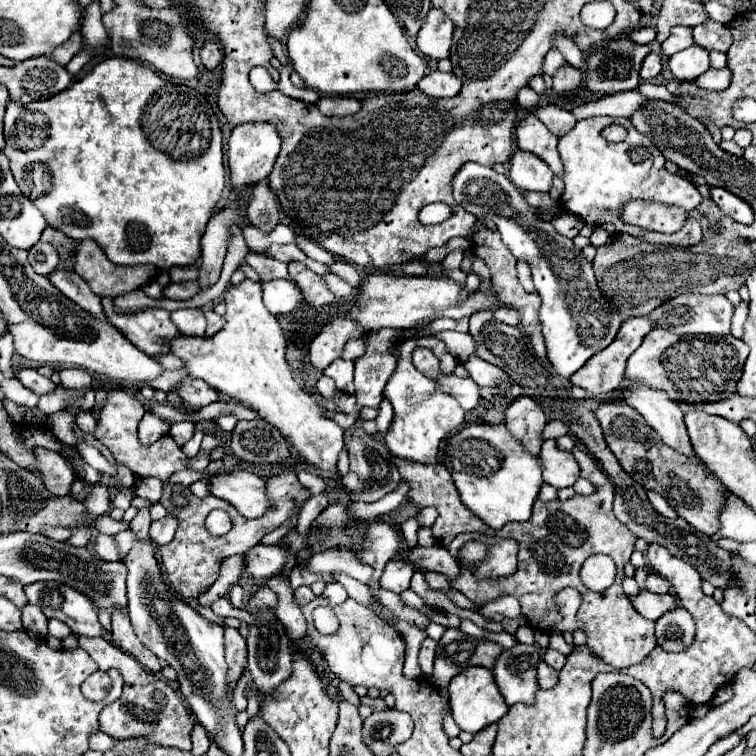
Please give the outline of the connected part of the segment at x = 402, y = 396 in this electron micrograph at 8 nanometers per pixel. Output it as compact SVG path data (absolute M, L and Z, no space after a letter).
M428 336L428 338L420 338L420 340L404 340L404 342L396 344L396 354L400 356L398 368L384 388L384 396L394 406L394 420L392 420L392 426L386 432L384 440L386 440L386 446L390 448L390 452L400 458L408 458L408 460L422 462L422 464L436 464L440 440L464 422L464 410L452 396L438 392L436 382L432 378L420 374L414 368L412 352L416 348L432 350L436 354L436 358L440 360L442 374L454 372L454 368L458 364L458 360L454 360L454 356L448 354L446 346L436 336Z

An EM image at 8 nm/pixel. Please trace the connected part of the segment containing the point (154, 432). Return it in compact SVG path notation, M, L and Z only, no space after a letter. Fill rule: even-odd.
M152 412L144 414L144 418L140 422L140 428L138 428L138 436L140 436L142 444L152 444L158 438L166 436L168 432L170 432L170 424L166 420L162 420L160 416L152 414Z

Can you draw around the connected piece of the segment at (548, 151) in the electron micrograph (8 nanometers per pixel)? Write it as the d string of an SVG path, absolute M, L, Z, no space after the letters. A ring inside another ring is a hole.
M528 116L518 122L516 142L518 142L518 148L540 156L556 176L564 174L562 162L560 162L560 156L556 150L558 138L536 116Z

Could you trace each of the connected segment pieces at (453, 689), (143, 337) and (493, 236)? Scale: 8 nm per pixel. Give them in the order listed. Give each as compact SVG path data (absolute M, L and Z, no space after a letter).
M474 666L474 668L466 668L464 672L460 672L448 686L448 692L450 692L450 708L452 708L452 716L456 720L456 724L470 732L470 734L476 734L480 732L482 728L498 722L506 712L508 712L508 706L506 702L502 700L502 694L498 692L498 686L494 684L494 678L492 678L492 672L486 670L486 668L480 668L480 666Z
M110 297L102 298L102 306L106 310L108 322L118 328L136 348L150 354L168 354L168 340L178 334L174 322L170 320L170 312L148 308L132 314L114 312L114 304Z
M482 228L476 232L474 236L474 244L470 244L470 248L474 250L474 254L484 260L484 264L490 268L490 274L492 274L492 288L494 292L498 294L498 300L504 304L504 306L512 306L520 312L520 324L526 332L526 336L530 338L532 346L534 346L534 352L546 360L546 348L544 348L544 338L542 338L542 332L540 332L540 324L538 324L538 308L540 308L540 296L537 292L528 293L518 282L516 278L516 258L512 256L512 252L506 248L506 244L502 242L500 238L500 232L498 230L490 230L490 228Z

